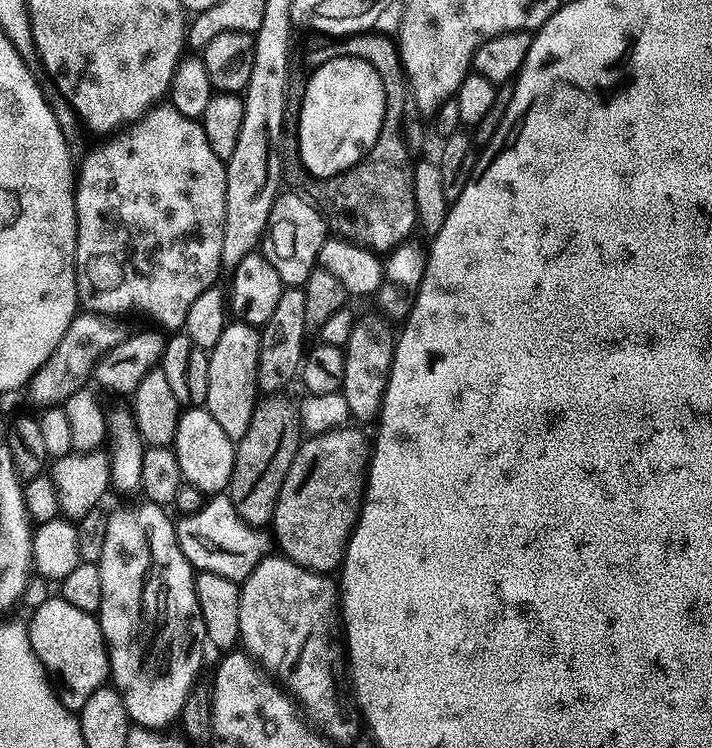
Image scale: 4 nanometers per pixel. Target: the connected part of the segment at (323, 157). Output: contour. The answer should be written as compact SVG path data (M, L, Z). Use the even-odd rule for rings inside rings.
M340 57L334 58L333 61L325 64L317 64L311 69L312 77L303 85L304 87L304 101L301 103L301 112L298 125L298 137L300 136L300 152L298 148L298 160L303 165L304 171L310 175L317 175L319 177L329 177L330 175L338 175L340 172L346 171L350 167L354 167L357 163L364 159L369 148L375 146L375 140L379 138L379 130L382 128L383 118L383 86L382 78L379 77L373 66L368 62L364 62L362 58L358 57Z

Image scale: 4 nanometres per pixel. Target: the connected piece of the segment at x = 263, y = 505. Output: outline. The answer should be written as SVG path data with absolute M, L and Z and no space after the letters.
M274 394L265 399L268 401L261 401L252 411L250 430L246 430L246 434L235 441L234 470L226 494L232 499L238 518L254 529L260 530L271 525L278 490L282 490L282 482L286 482L286 470L290 470L290 462L294 462L294 454L298 454L302 443L297 405L284 398L283 395Z

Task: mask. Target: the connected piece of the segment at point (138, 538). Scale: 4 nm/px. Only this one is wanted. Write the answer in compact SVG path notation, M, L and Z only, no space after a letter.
M140 502L137 508L120 508L116 513L108 516L106 546L102 550L100 559L100 573L102 574L102 606L98 613L100 629L104 635L104 642L108 645L108 663L110 665L110 680L117 692L124 700L124 705L128 711L129 721L133 725L149 730L164 730L167 724L172 724L181 719L184 709L190 703L193 695L192 683L196 680L196 671L204 664L204 648L208 644L206 638L206 626L202 622L202 610L198 606L196 597L196 578L192 563L182 554L182 550L176 541L176 532L173 517L168 517L163 507L159 504L149 504Z

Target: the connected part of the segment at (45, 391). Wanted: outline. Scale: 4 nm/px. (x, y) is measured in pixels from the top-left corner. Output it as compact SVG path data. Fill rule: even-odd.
M81 311L70 322L66 334L62 334L62 342L46 358L46 362L32 376L27 385L26 392L29 392L40 406L60 406L70 398L79 388L85 387L89 383L92 367L96 365L96 360L118 342L125 340L130 334L130 328L123 324L121 317L116 314L105 314L102 312Z

